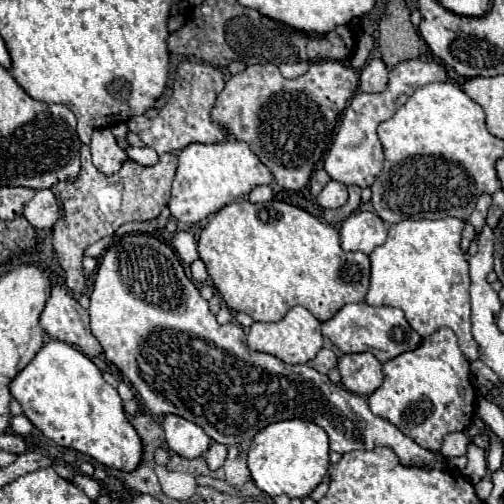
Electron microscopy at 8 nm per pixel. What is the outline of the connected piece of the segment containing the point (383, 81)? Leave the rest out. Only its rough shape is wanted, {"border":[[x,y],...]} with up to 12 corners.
{"border":[[372,58],[360,72],[362,92],[382,92],[388,68]]}

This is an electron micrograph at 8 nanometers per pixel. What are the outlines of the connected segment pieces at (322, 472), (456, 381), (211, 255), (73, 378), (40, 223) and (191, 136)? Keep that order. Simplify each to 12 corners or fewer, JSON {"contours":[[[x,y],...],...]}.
{"contours":[[[306,420],[260,430],[248,450],[268,496],[306,498],[328,472],[328,434]],[[448,328],[384,364],[370,410],[436,452],[468,428],[468,360]],[[236,200],[198,252],[228,308],[326,322],[364,252],[302,208]],[[48,340],[12,380],[56,444],[134,472],[142,438],[116,388]],[[38,190],[24,208],[36,230],[50,230],[60,208],[52,190]],[[182,62],[158,116],[126,124],[158,154],[226,140],[210,120],[224,74]]]}

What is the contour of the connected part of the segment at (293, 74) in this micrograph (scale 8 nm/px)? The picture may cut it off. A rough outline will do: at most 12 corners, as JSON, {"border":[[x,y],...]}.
{"border":[[308,62],[284,63],[284,78],[294,79],[308,70]]}

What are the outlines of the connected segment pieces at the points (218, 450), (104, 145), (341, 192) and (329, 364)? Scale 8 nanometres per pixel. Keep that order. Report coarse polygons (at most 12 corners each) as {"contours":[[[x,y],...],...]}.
{"contours":[[[212,442],[206,450],[210,470],[218,470],[226,460],[226,446]],[[108,128],[94,130],[94,166],[106,176],[128,160]],[[330,180],[318,194],[322,208],[340,208],[348,202],[344,184]],[[322,348],[312,366],[328,374],[338,366],[338,358],[330,348]]]}

